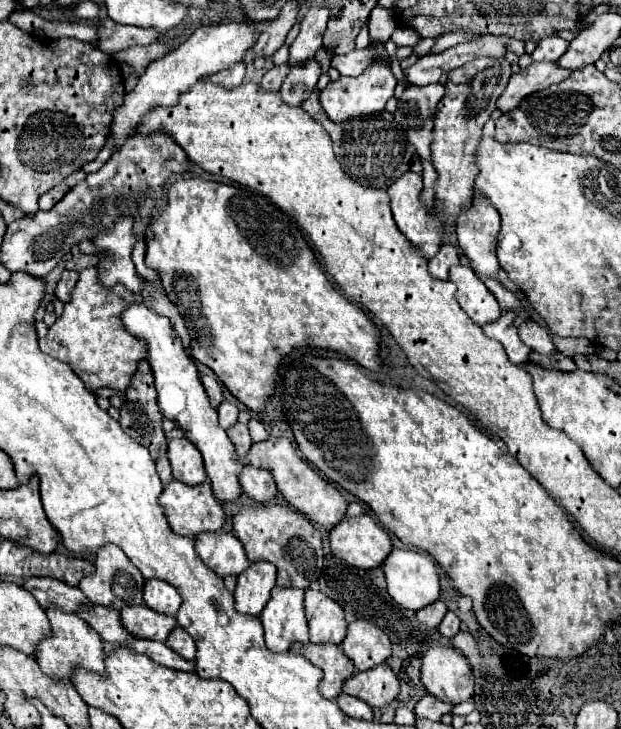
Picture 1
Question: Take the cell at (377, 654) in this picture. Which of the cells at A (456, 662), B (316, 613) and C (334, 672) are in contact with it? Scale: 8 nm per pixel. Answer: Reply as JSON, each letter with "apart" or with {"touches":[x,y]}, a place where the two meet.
{"A":"apart","B":{"touches":[345,633]},"C":{"touches":[348,657]}}

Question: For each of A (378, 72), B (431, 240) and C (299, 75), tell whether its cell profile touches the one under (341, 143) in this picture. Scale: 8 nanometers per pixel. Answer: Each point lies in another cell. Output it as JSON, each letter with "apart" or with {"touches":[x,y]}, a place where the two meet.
{"A":{"touches":[346,120]},"B":{"touches":[402,175]},"C":{"touches":[308,96]}}

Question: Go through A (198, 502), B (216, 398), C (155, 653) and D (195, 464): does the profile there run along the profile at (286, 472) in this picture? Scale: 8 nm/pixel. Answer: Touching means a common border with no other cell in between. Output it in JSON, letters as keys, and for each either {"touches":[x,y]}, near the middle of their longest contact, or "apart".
{"A":"apart","B":"apart","C":"apart","D":"apart"}

